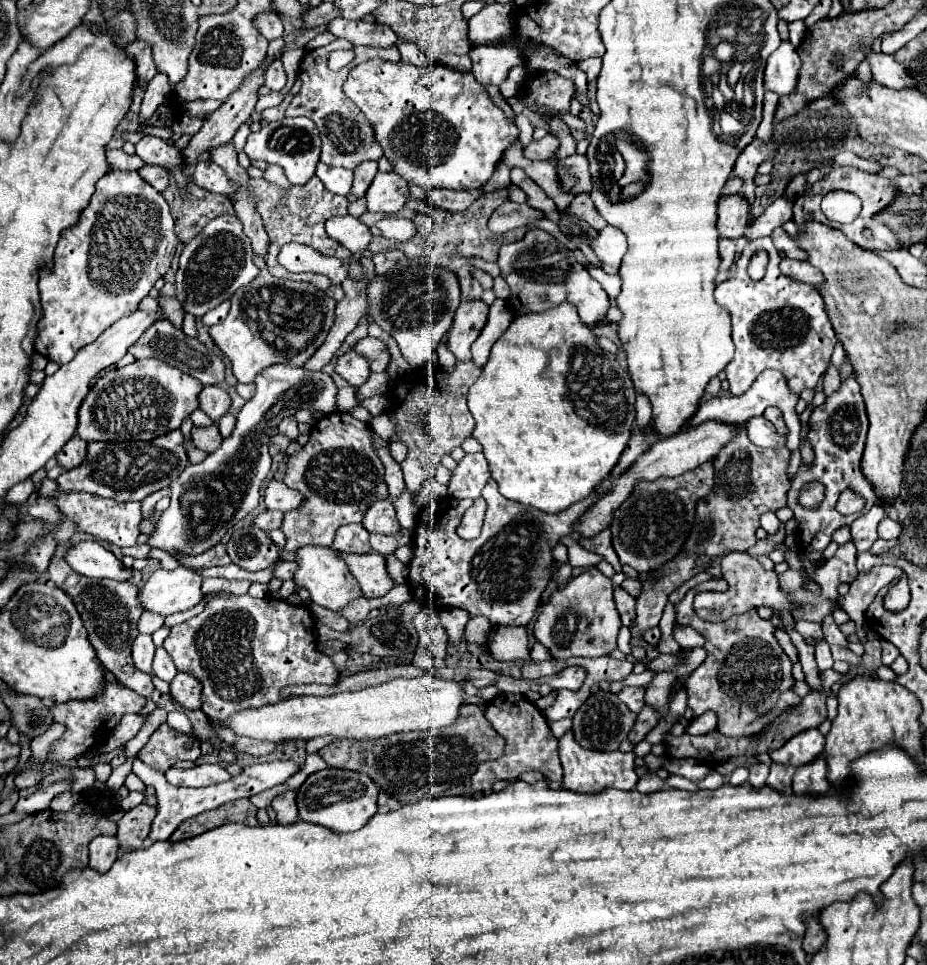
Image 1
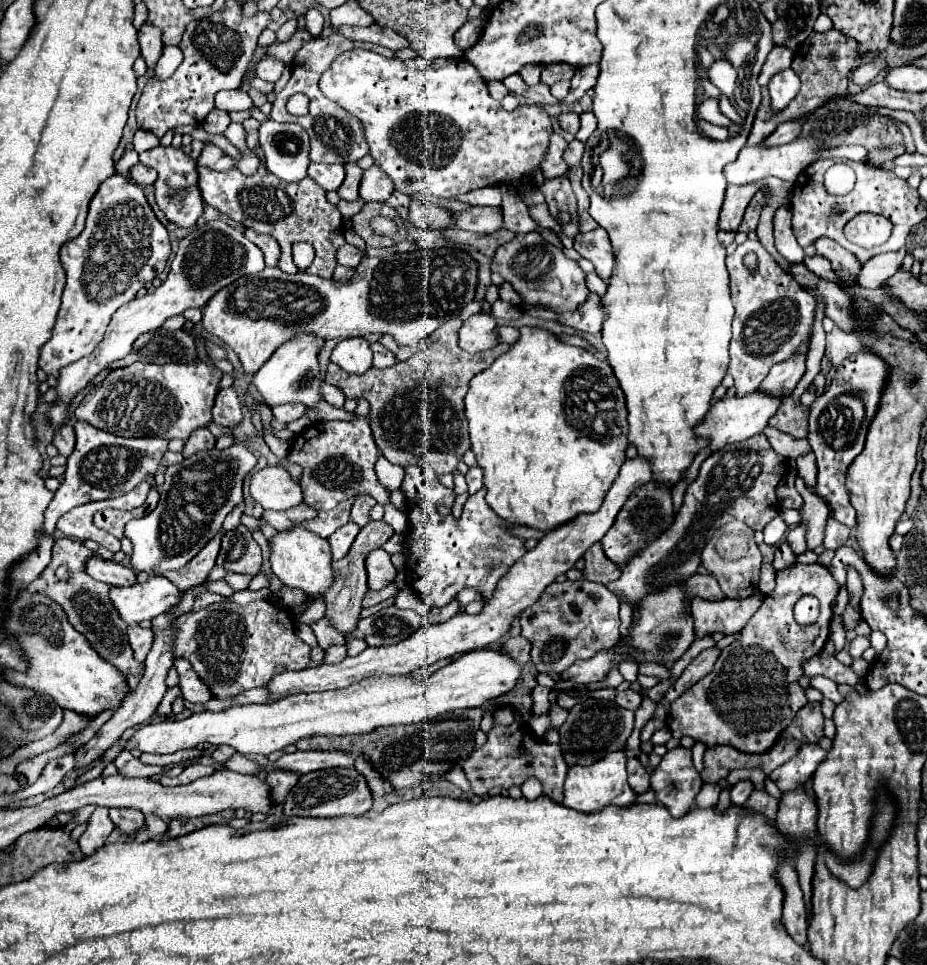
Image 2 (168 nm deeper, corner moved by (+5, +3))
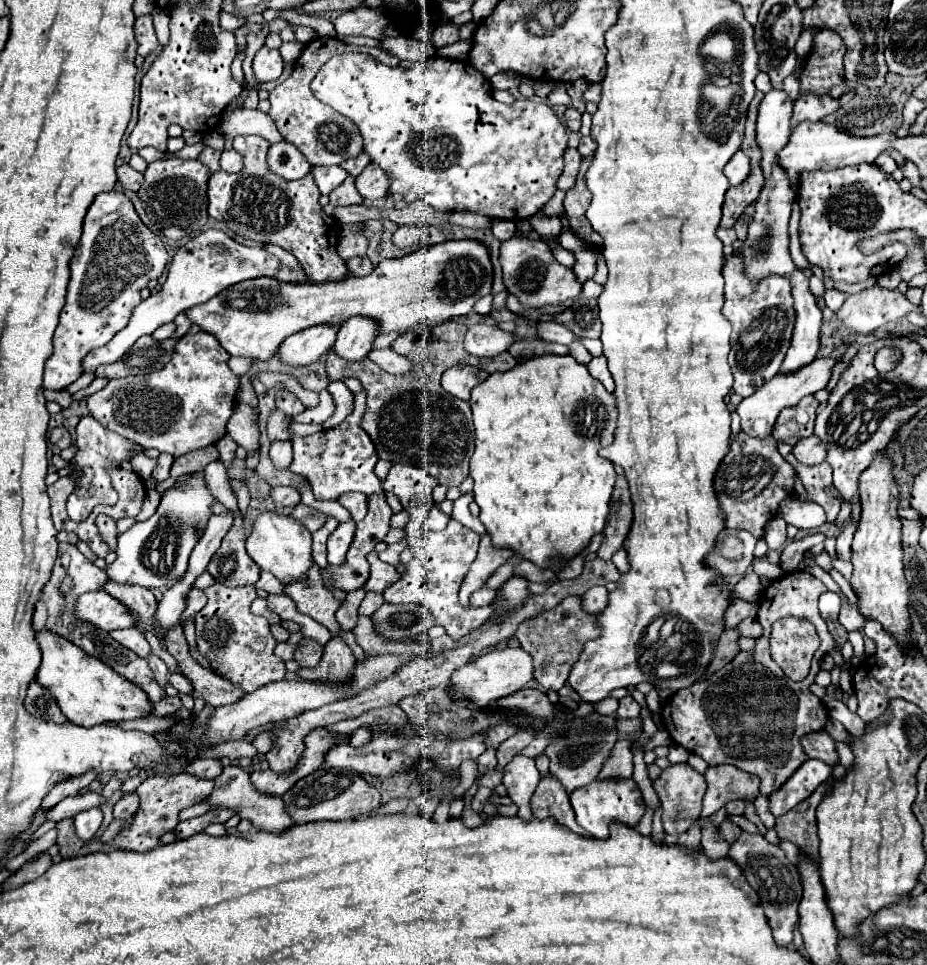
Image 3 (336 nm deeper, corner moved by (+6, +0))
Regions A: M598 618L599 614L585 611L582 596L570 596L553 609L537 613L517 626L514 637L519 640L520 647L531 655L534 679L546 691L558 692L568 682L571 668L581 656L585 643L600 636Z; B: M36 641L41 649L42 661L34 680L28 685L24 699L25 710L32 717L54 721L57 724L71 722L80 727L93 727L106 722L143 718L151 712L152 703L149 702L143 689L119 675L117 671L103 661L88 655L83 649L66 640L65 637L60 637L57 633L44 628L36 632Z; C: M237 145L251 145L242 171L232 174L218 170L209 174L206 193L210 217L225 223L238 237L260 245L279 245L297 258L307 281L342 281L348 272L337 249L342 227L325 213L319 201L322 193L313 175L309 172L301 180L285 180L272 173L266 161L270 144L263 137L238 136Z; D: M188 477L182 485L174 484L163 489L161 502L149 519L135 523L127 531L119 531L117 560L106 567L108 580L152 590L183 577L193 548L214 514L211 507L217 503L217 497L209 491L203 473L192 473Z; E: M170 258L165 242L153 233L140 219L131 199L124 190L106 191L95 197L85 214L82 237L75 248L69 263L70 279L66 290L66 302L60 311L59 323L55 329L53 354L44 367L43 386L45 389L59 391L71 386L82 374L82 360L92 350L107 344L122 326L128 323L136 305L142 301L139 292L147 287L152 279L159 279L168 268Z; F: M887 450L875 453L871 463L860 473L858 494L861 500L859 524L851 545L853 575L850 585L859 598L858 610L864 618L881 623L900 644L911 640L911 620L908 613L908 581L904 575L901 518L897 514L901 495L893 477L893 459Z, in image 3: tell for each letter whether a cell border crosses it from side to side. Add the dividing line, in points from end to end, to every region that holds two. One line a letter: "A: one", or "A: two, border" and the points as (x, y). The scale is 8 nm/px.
A: one
B: two, border (34, 680), (48, 690), (68, 721)
C: one
D: one
E: one
F: one

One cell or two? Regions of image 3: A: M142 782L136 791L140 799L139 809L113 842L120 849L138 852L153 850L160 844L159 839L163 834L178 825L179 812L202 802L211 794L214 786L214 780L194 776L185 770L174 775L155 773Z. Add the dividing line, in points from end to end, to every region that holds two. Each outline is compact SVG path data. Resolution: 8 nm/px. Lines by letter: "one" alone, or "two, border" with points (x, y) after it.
A: one

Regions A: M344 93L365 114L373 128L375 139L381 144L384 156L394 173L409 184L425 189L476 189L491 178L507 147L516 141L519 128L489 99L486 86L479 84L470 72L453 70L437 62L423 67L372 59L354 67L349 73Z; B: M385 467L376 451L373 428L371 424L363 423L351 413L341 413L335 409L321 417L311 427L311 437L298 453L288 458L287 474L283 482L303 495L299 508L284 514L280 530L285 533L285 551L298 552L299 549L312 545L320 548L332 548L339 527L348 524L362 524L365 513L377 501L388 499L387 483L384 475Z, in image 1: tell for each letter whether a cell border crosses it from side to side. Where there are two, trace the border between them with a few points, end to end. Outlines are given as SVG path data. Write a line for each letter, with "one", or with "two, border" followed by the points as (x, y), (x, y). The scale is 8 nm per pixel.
A: one
B: one

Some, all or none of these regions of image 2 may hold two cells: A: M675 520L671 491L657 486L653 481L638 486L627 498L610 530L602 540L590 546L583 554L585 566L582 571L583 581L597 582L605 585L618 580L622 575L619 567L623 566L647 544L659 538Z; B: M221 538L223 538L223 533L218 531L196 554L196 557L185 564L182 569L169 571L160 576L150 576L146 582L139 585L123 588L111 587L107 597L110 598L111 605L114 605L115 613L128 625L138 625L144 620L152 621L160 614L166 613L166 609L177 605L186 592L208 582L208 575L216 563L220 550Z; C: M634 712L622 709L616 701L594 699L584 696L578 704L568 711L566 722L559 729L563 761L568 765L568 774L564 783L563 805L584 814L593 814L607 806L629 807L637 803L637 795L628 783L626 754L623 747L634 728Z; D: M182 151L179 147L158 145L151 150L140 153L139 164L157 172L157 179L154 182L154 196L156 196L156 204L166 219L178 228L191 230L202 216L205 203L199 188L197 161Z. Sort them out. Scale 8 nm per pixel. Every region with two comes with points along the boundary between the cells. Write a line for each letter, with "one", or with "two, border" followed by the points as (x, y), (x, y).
A: two, border (599, 540), (602, 552), (619, 566)
B: two, border (164, 574), (178, 590), (180, 597)
C: two, border (622, 750), (610, 753), (590, 765), (574, 764), (568, 767)
D: one

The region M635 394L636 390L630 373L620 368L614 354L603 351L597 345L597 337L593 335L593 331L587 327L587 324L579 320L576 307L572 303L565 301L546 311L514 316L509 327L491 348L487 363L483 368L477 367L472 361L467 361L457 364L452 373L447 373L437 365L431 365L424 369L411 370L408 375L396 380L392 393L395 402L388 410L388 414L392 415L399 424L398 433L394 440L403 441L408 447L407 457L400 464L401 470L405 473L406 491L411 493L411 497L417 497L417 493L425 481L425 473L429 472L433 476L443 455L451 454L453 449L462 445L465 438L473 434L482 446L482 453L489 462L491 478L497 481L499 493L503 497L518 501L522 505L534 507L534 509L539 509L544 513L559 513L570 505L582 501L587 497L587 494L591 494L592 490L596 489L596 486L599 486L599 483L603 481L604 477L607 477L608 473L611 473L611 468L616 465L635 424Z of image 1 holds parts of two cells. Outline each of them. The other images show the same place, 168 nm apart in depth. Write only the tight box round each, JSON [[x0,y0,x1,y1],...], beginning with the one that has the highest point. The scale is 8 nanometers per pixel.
[[467,301,636,514],[388,361,482,497]]

